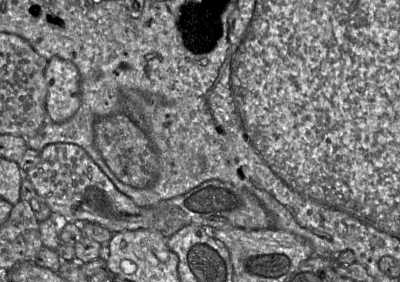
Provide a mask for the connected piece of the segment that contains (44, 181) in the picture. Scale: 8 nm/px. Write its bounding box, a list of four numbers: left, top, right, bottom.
[25,143,185,238]

